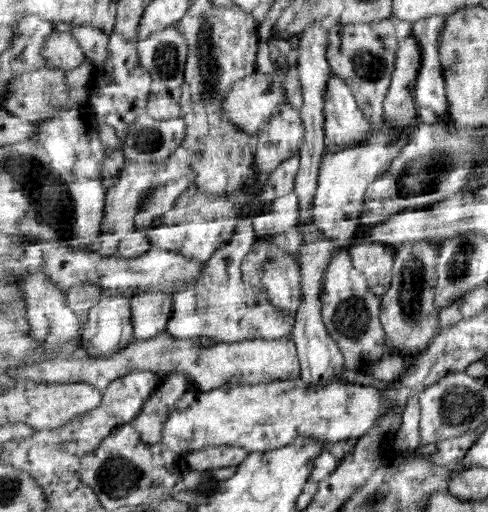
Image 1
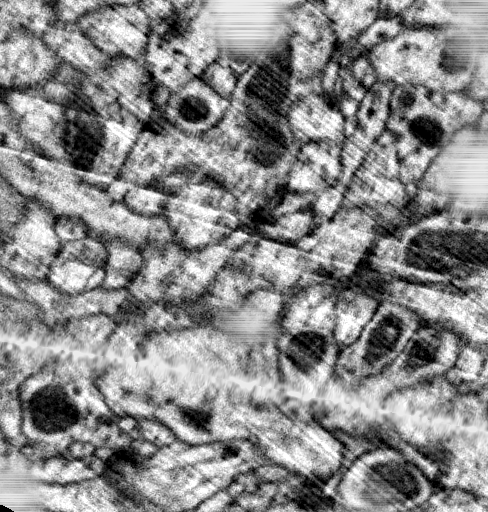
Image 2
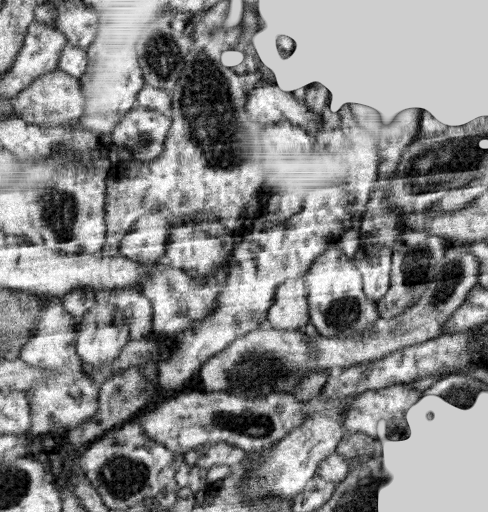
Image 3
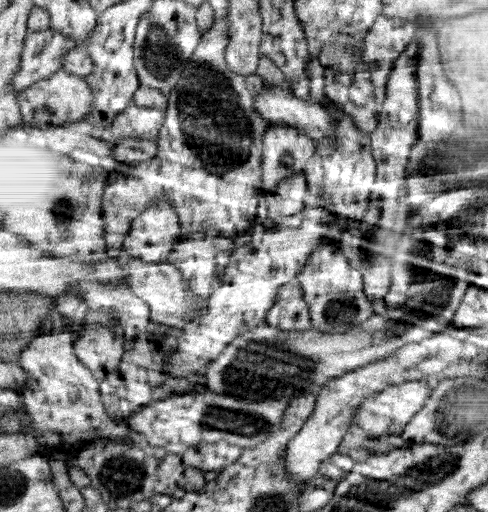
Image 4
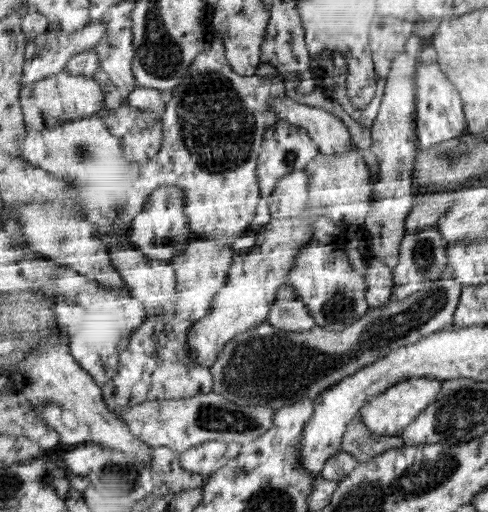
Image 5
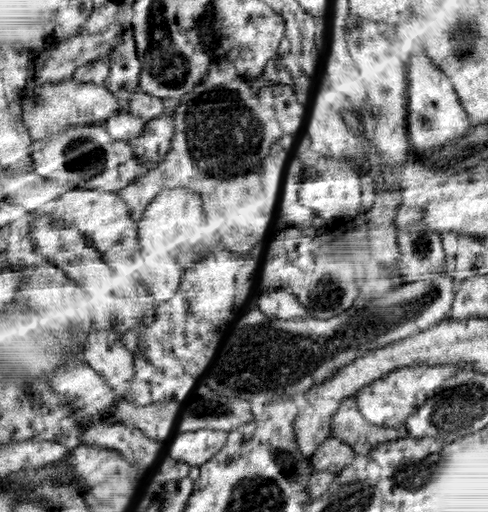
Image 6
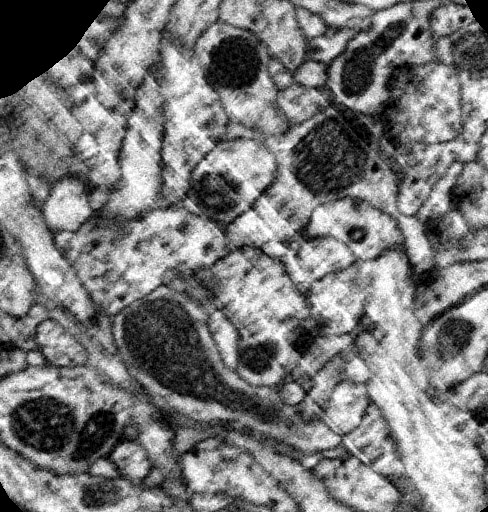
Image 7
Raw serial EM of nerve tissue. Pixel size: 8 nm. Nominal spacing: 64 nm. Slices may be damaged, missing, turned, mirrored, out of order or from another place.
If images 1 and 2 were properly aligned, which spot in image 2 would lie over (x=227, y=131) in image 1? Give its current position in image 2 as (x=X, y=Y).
(x=271, y=133)

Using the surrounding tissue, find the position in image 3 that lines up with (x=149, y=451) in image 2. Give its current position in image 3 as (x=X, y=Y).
(x=227, y=474)

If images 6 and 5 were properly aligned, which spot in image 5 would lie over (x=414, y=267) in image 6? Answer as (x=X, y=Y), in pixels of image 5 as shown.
(x=418, y=275)

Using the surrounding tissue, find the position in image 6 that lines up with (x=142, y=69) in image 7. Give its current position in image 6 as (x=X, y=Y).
(x=32, y=234)

